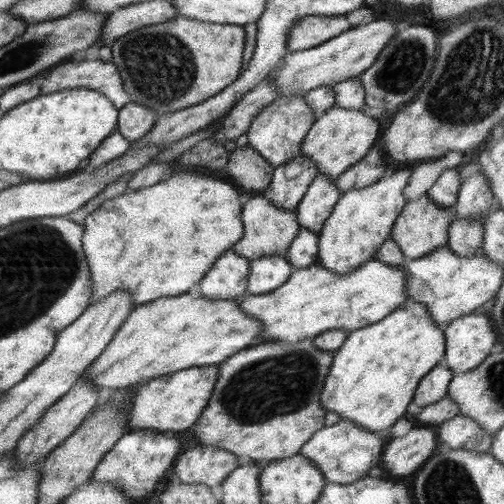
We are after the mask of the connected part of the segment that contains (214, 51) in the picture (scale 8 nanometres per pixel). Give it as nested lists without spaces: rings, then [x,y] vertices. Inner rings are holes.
[[[176,16],[167,22],[144,26],[129,32],[117,38],[110,47],[112,63],[122,77],[124,90],[134,98],[130,103],[148,107],[160,118],[170,112],[198,105],[237,80],[243,68],[245,30],[240,24],[216,24]]]

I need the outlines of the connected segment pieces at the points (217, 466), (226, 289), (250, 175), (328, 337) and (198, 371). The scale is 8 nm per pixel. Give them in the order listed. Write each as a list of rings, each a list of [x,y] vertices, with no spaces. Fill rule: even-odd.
[[[199,444],[176,458],[174,470],[182,484],[218,486],[238,468],[238,456],[221,448]]]
[[[229,249],[216,259],[212,268],[199,280],[202,296],[218,300],[237,300],[247,294],[247,280],[250,274],[250,260]]]
[[[250,145],[235,148],[229,154],[226,172],[234,185],[241,190],[260,191],[270,185],[273,176],[271,164],[254,151]]]
[[[412,299],[374,324],[350,332],[333,328],[315,336],[312,342],[317,348],[328,352],[333,353],[337,349],[320,395],[321,406],[327,412],[336,412],[341,418],[378,433],[386,433],[400,417],[407,415],[408,404],[413,401],[421,378],[444,358],[446,348],[442,328],[431,319],[425,304]]]
[[[217,365],[192,367],[158,378],[138,386],[131,398],[131,405],[127,412],[127,428],[153,428],[170,433],[190,428],[208,404],[212,396],[219,370]]]

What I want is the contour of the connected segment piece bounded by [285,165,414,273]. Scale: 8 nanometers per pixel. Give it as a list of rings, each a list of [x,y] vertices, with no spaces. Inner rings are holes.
[[[406,166],[398,172],[389,173],[384,180],[358,190],[349,190],[340,195],[338,202],[334,205],[333,211],[328,219],[324,221],[320,234],[315,234],[307,228],[301,228],[297,237],[292,240],[285,259],[294,266],[294,270],[298,268],[308,268],[311,264],[319,261],[319,263],[330,272],[352,272],[367,260],[374,258],[378,248],[391,236],[391,230],[395,220],[400,216],[402,209],[406,206],[407,200],[403,195],[403,190],[410,182],[413,166]]]

